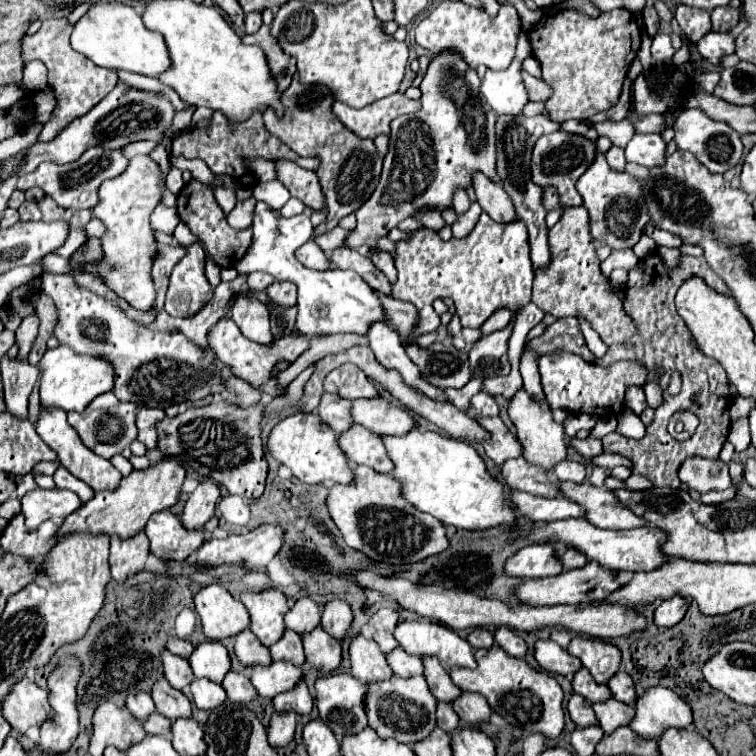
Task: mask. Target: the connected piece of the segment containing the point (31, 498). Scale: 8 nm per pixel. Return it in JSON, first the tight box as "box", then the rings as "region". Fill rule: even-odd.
{"box":[21,488,83,530],"region":[[[59,488],[31,490],[23,496],[21,504],[23,504],[21,512],[25,516],[25,524],[29,530],[37,528],[45,520],[63,520],[83,506],[75,492]]]}

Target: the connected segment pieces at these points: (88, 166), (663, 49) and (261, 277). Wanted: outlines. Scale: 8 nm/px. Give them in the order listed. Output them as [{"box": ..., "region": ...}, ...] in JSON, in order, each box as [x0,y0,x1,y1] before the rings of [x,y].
[{"box":[8,148,129,210],"region":[[[89,148],[81,158],[77,158],[75,162],[69,164],[51,164],[45,162],[41,164],[35,172],[31,172],[29,176],[21,176],[19,184],[11,195],[8,206],[18,209],[25,202],[25,190],[39,186],[41,190],[45,190],[45,194],[49,194],[59,206],[67,208],[67,210],[81,210],[81,208],[93,208],[93,204],[97,204],[97,188],[103,180],[113,178],[117,174],[121,174],[125,170],[125,164],[129,160],[121,156],[119,150],[103,150],[103,148]]]},{"box":[651,34,671,60],"region":[[[655,34],[651,44],[653,60],[669,60],[671,58],[671,40],[667,34]]]},{"box":[247,272,275,290],"region":[[[251,272],[247,276],[247,286],[253,290],[265,290],[273,282],[275,282],[275,278],[271,278],[269,274],[263,274],[263,272]]]}]

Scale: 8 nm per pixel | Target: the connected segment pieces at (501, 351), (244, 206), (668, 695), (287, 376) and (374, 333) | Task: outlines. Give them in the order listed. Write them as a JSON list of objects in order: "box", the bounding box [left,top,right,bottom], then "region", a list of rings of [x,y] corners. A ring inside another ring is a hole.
[{"box":[445,324,511,412],"region":[[[511,324],[505,330],[497,330],[493,334],[481,336],[473,348],[469,350],[469,366],[471,366],[471,380],[465,388],[447,388],[445,394],[449,400],[461,410],[467,412],[469,400],[481,392],[483,378],[493,378],[509,372],[507,362],[507,338],[511,334]]]},{"box":[227,198,255,230],"region":[[[249,198],[245,202],[237,202],[233,212],[227,216],[229,226],[239,228],[239,230],[249,228],[249,210],[253,210],[253,204],[255,204],[255,198]]]},{"box":[629,686,693,740],"region":[[[661,686],[645,690],[635,710],[637,716],[629,728],[643,740],[659,740],[667,728],[693,728],[691,708],[673,690]]]},{"box":[277,334,367,388],"region":[[[333,334],[333,336],[313,336],[309,338],[309,348],[287,368],[277,376],[277,382],[287,388],[305,368],[309,368],[311,364],[315,364],[319,358],[327,356],[327,354],[335,354],[341,350],[347,350],[349,346],[355,344],[367,344],[367,340],[363,336],[357,334]]]},{"box":[365,322,447,400],"region":[[[373,322],[365,334],[365,338],[369,340],[369,348],[373,350],[375,358],[385,366],[385,368],[395,368],[405,382],[409,382],[409,386],[417,388],[419,392],[427,394],[429,398],[437,398],[437,400],[447,400],[447,396],[439,390],[433,388],[431,384],[427,384],[425,380],[421,380],[417,366],[409,360],[409,356],[405,354],[405,348],[401,346],[401,338],[395,330],[391,330],[387,324],[383,322]]]}]

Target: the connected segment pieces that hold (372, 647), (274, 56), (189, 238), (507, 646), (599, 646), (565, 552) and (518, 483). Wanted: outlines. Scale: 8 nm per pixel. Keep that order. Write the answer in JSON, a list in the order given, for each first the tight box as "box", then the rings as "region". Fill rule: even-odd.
[{"box":[349,636,393,684],"region":[[[363,636],[353,638],[349,658],[351,658],[351,674],[359,678],[363,684],[389,680],[393,676],[393,670],[389,668],[385,654],[373,640],[367,640]]]},{"box":[241,24,295,92],"region":[[[263,24],[255,34],[245,34],[245,36],[241,36],[241,40],[245,44],[259,46],[265,52],[271,76],[277,80],[277,90],[283,92],[291,84],[291,78],[295,74],[295,60],[293,60],[293,56],[287,56],[279,48],[279,44],[277,44],[277,40],[273,40],[273,36],[269,36],[269,26]]]},{"box":[173,222,202,246],"region":[[[180,222],[180,224],[176,227],[173,236],[182,246],[189,246],[189,244],[192,244],[196,241],[202,243],[199,238],[197,238],[195,235],[192,235],[189,228],[183,222]]]},{"box":[495,628,527,658],"region":[[[497,628],[495,630],[495,642],[509,654],[509,656],[515,656],[515,658],[525,658],[527,654],[527,644],[521,636],[517,636],[513,630],[509,628]]]},{"box":[567,636,621,684],"region":[[[575,636],[567,652],[577,656],[599,684],[607,684],[621,668],[619,648],[589,636]]]},{"box":[555,548,587,570],"region":[[[561,548],[561,552],[555,552],[557,558],[561,560],[561,566],[565,570],[571,570],[571,568],[581,568],[587,560],[585,556],[581,556],[581,552],[573,552],[573,548]]]},{"box":[499,458,559,498],"region":[[[523,458],[505,460],[499,466],[499,472],[505,484],[513,490],[521,490],[521,492],[529,492],[533,496],[545,496],[545,498],[559,496],[557,488],[553,488],[555,478],[537,466],[527,464]]]}]

